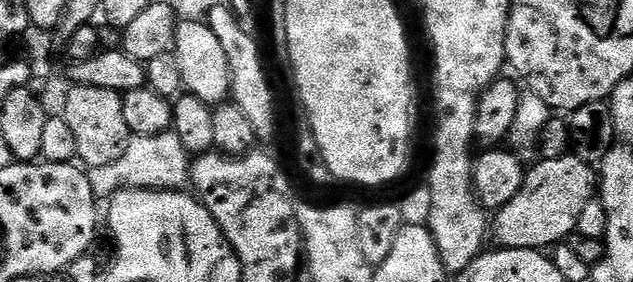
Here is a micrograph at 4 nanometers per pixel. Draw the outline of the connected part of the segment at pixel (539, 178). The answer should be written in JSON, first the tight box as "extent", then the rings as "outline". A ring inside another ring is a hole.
{"extent":[490,155,598,251],"outline":[[[565,155],[558,159],[540,159],[537,160],[537,165],[527,170],[524,175],[524,182],[522,187],[518,191],[518,195],[514,195],[514,199],[510,199],[510,203],[506,203],[502,208],[495,210],[494,220],[490,225],[490,233],[494,238],[496,236],[495,244],[501,249],[538,249],[541,251],[547,250],[549,247],[555,247],[561,243],[567,242],[568,236],[571,233],[576,232],[578,227],[578,219],[582,215],[583,209],[586,207],[586,203],[590,203],[594,199],[594,194],[598,189],[598,173],[593,166],[587,165],[582,159],[578,159],[574,155]]]}

